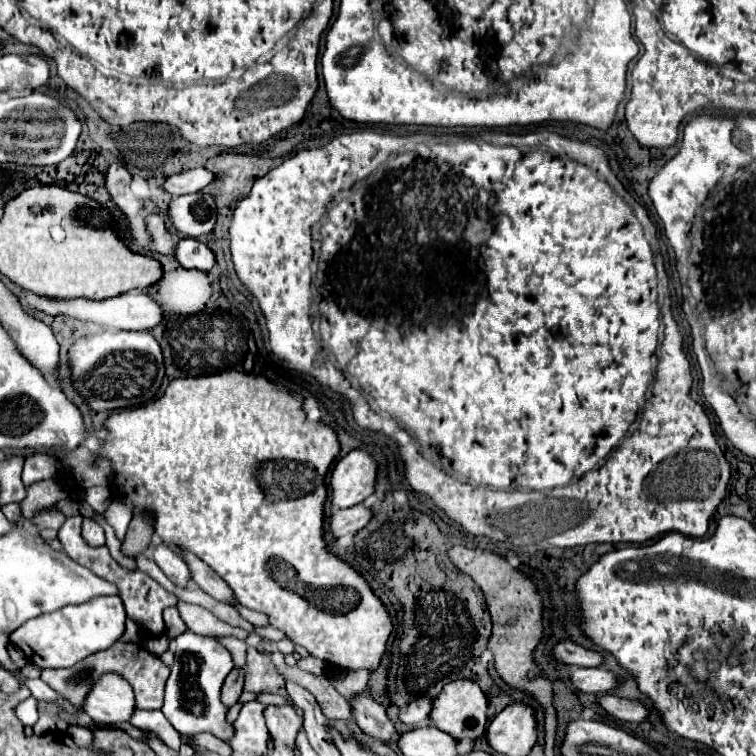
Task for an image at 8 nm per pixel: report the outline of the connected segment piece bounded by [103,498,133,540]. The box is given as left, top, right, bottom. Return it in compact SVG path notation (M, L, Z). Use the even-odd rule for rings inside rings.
M113 500L111 502L111 506L105 510L105 520L107 520L107 524L115 530L115 536L119 538L119 540L123 540L125 538L125 532L127 532L127 526L129 526L129 522L131 522L131 518L133 518L133 510L123 502L123 500Z

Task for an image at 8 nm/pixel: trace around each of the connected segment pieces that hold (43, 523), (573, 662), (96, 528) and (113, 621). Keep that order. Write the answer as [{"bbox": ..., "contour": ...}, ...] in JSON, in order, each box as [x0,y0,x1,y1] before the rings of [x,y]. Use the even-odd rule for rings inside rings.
[{"bbox":[35,508,65,530],"contour":[[[49,508],[49,510],[43,510],[41,514],[35,516],[35,526],[41,530],[41,528],[53,528],[53,530],[59,530],[65,522],[65,514],[61,514],[57,508]]]},{"bbox":[551,640,603,666],"contour":[[[561,640],[553,646],[551,654],[565,666],[601,666],[603,658],[599,652],[593,652],[593,650],[585,650],[583,646],[571,642],[571,640]]]},{"bbox":[83,518,105,548],"contour":[[[85,518],[85,522],[83,522],[83,538],[93,548],[105,544],[105,532],[103,532],[103,528],[95,520],[91,520],[91,518]]]},{"bbox":[11,596,125,668],"contour":[[[95,596],[85,604],[61,608],[61,612],[27,620],[13,632],[11,644],[23,650],[27,660],[39,668],[69,668],[79,660],[109,648],[125,632],[125,608],[119,596]]]}]

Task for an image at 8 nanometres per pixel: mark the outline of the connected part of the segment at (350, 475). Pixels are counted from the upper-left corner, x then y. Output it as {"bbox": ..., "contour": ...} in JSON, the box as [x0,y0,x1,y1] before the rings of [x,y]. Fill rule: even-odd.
{"bbox":[329,450,377,508],"contour":[[[353,450],[341,460],[337,460],[329,480],[331,506],[351,508],[355,504],[361,504],[365,498],[373,494],[375,476],[377,464],[363,450]]]}

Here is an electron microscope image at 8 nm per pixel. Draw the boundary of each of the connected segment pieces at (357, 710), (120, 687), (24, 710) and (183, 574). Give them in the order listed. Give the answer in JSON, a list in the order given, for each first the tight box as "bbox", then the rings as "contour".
[{"bbox":[349,694,397,740],"contour":[[[359,694],[353,696],[353,700],[349,700],[351,708],[353,708],[353,720],[357,722],[357,726],[369,734],[369,736],[377,736],[381,740],[397,740],[397,730],[393,726],[393,722],[387,718],[387,712],[381,704],[377,704],[369,694]]]},{"bbox":[83,674,135,724],"contour":[[[105,674],[89,692],[83,710],[99,724],[123,724],[135,712],[135,696],[123,676]]]},{"bbox":[15,696,37,728],"contour":[[[31,696],[31,698],[23,700],[21,704],[17,704],[15,716],[17,716],[17,720],[19,720],[23,726],[33,728],[33,724],[37,722],[37,702],[35,702],[35,698]]]},{"bbox":[153,544,191,588],"contour":[[[157,544],[153,548],[153,560],[157,562],[157,566],[167,574],[167,578],[181,588],[187,588],[191,582],[191,572],[187,568],[187,564],[181,560],[181,556],[177,552],[173,552],[169,546],[165,544]]]}]

